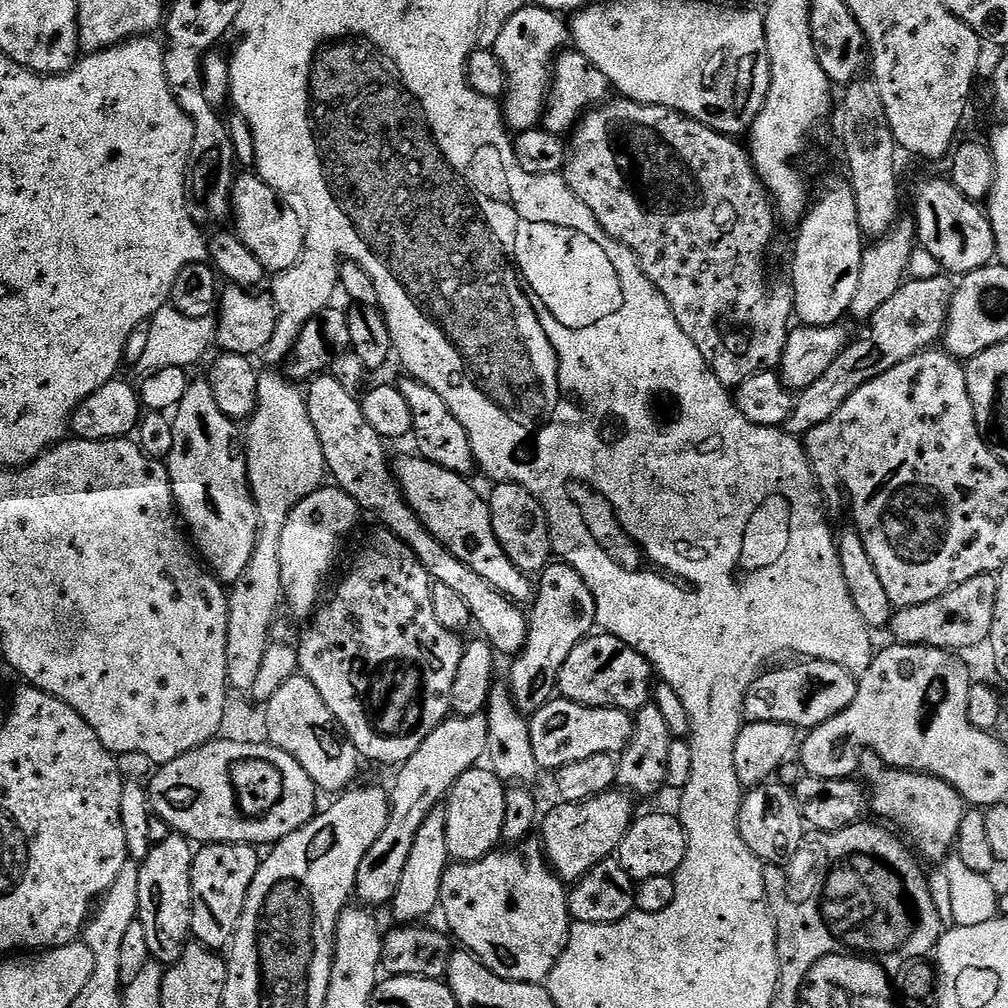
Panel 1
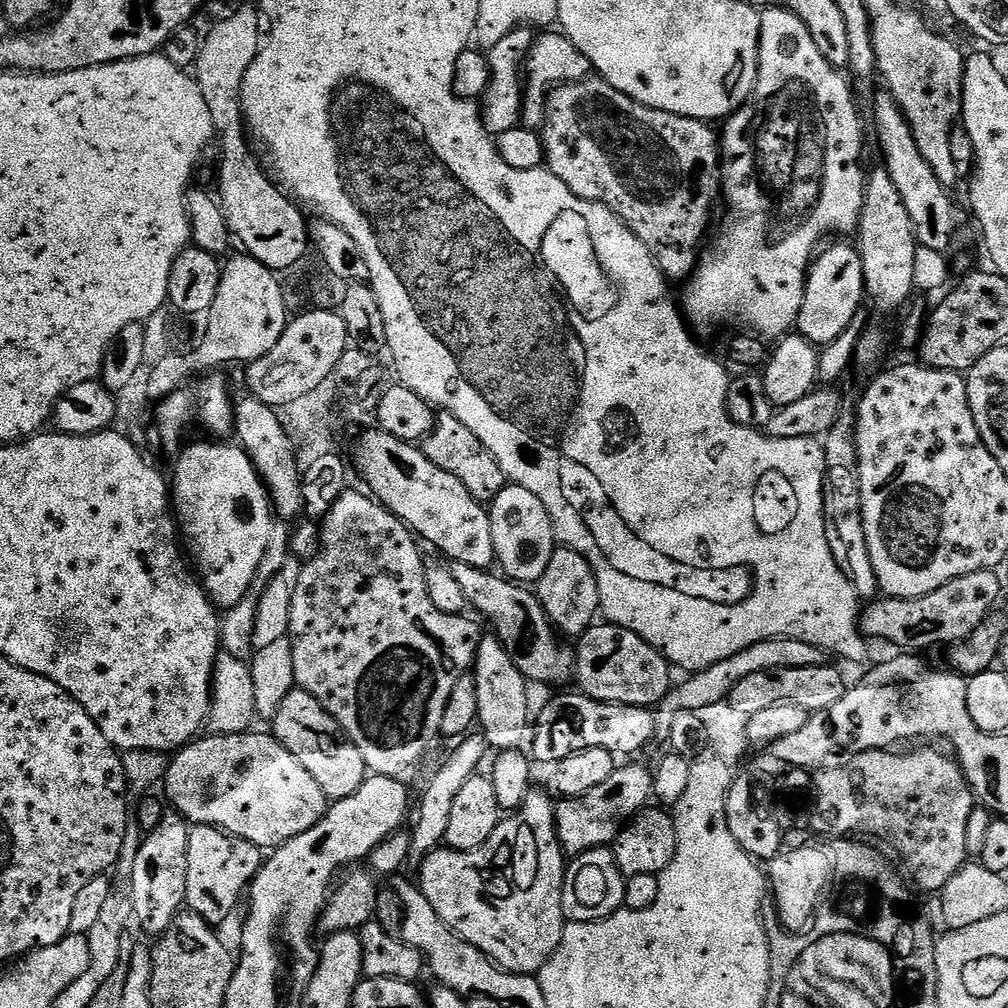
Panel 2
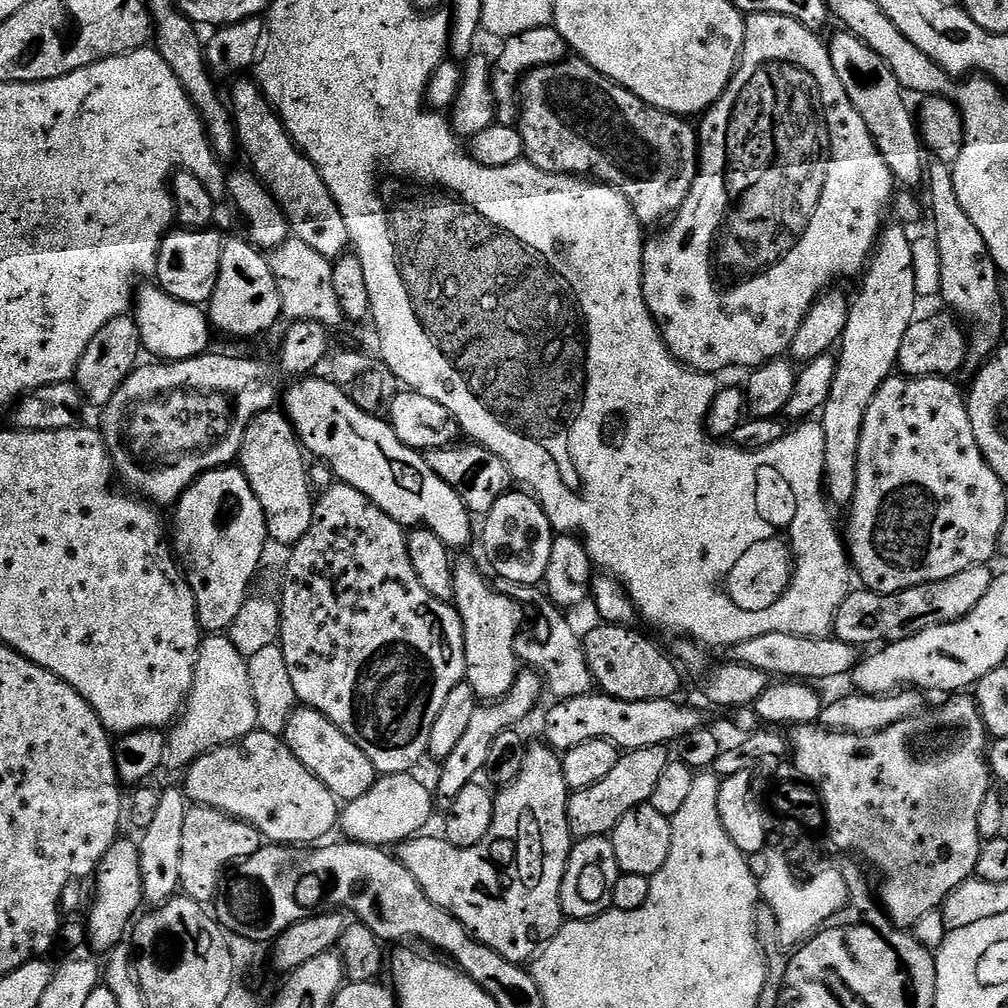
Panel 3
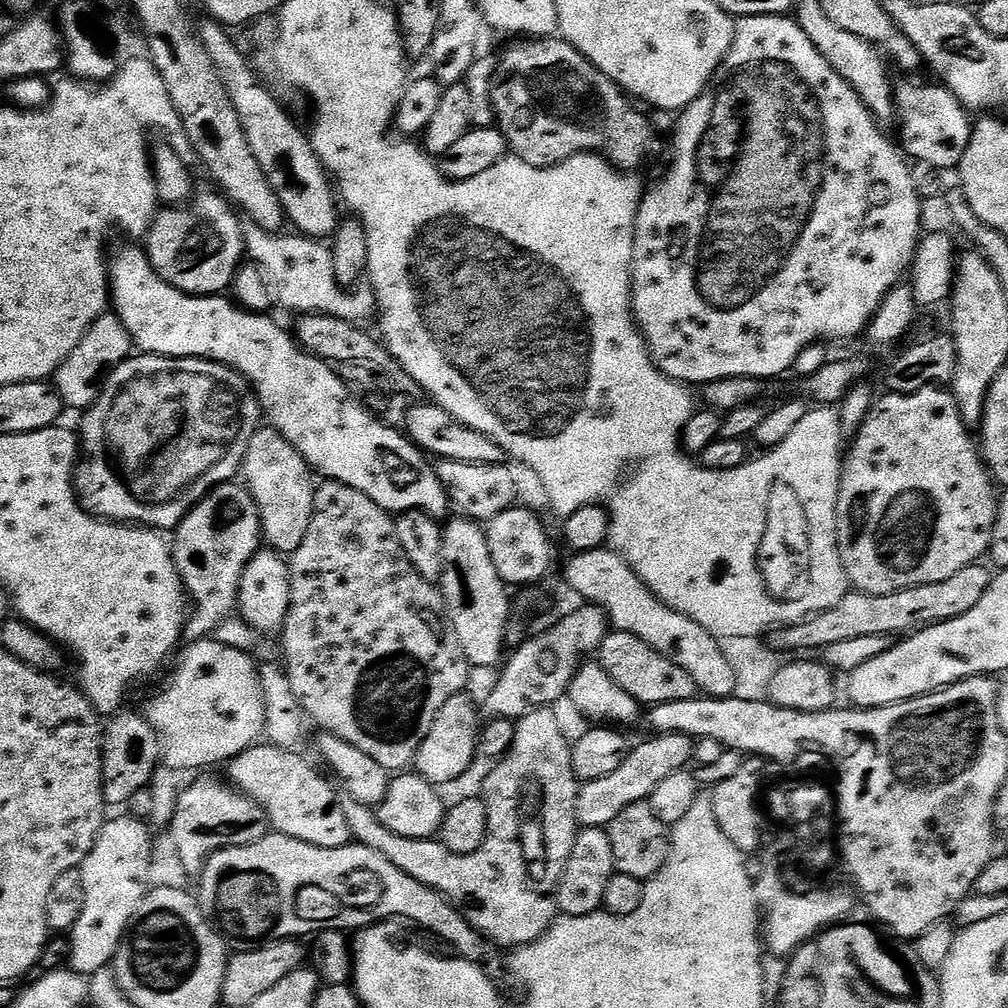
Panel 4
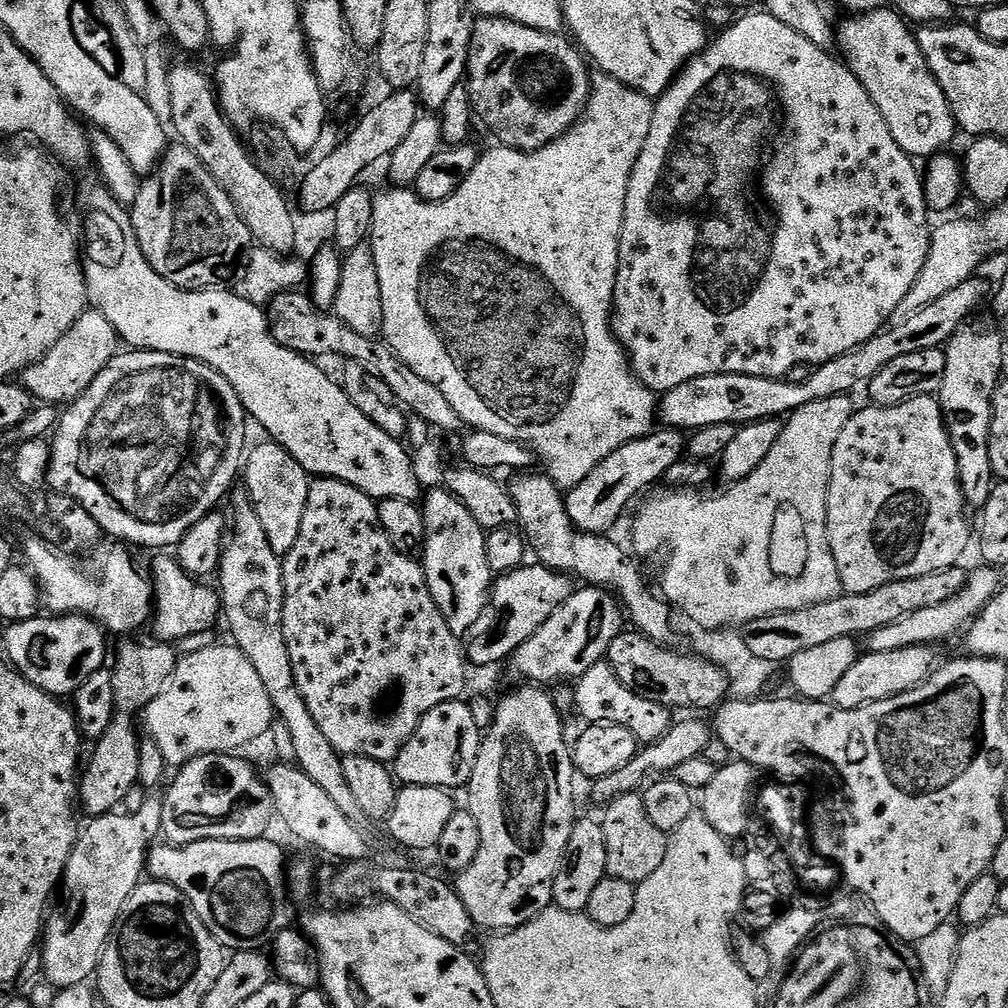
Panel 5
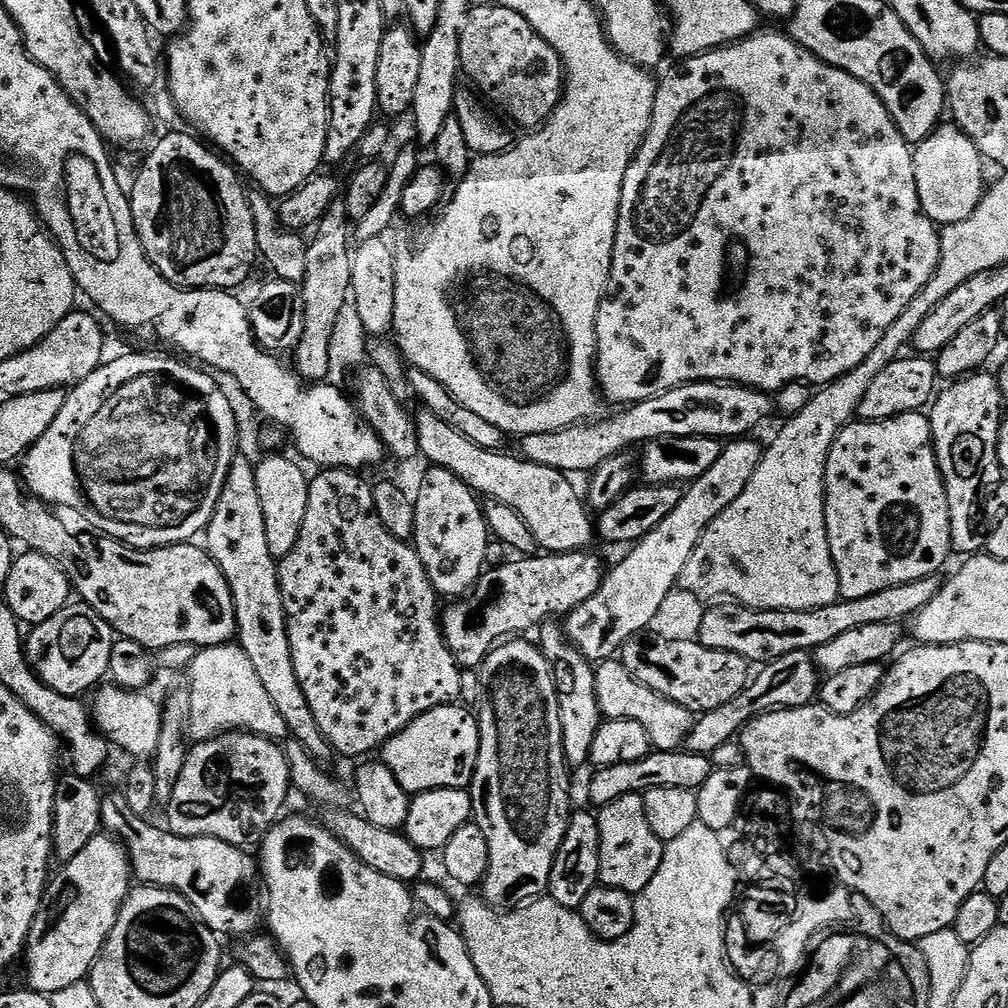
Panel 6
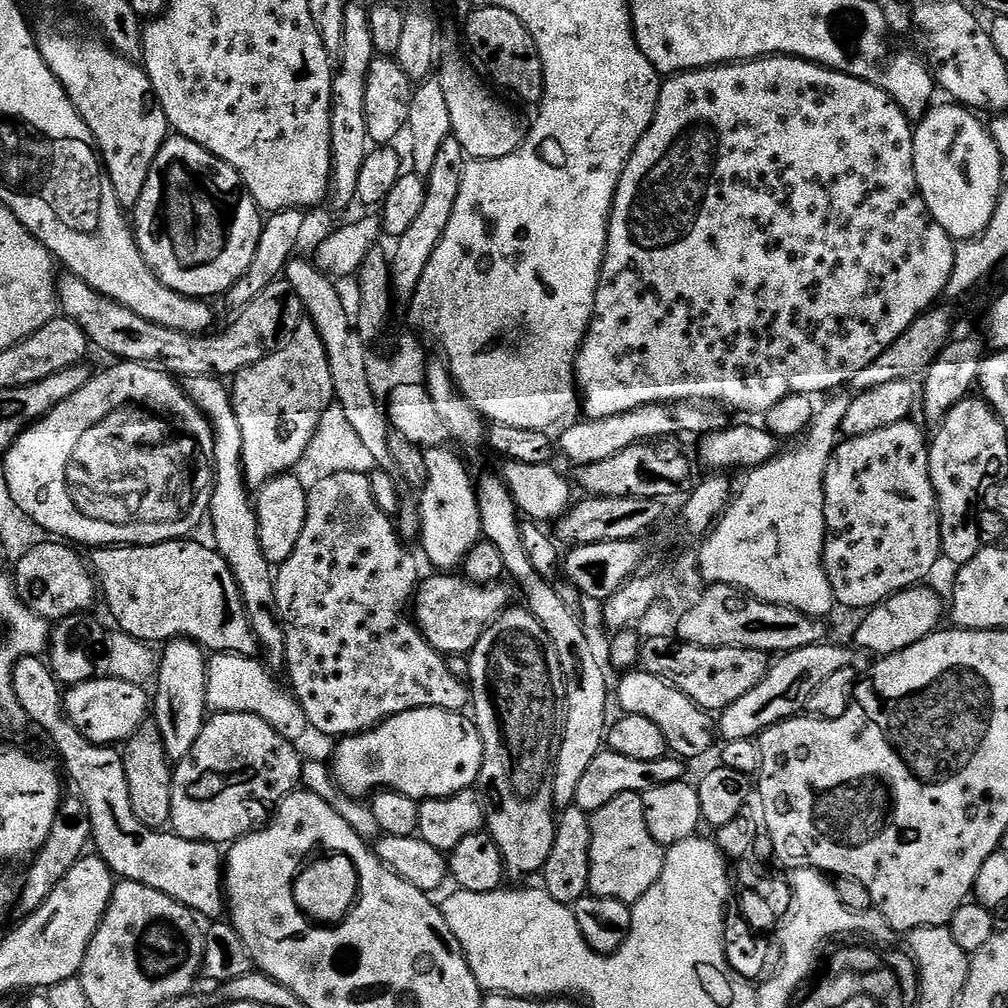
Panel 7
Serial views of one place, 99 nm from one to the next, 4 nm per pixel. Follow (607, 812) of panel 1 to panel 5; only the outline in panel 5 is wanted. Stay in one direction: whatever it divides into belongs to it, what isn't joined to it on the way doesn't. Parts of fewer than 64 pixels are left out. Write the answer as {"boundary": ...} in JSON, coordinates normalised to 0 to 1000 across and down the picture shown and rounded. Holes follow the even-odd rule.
{"boundary":[[[675,714],[668,717],[667,723],[653,736],[636,741],[631,751],[624,758],[617,760],[617,764],[609,764],[609,768],[601,768],[593,772],[587,779],[587,790],[595,797],[602,800],[606,794],[622,786],[638,783],[648,772],[656,768],[667,768],[677,756],[685,756],[685,752],[698,749],[700,740],[708,733],[707,723],[698,714]]]}

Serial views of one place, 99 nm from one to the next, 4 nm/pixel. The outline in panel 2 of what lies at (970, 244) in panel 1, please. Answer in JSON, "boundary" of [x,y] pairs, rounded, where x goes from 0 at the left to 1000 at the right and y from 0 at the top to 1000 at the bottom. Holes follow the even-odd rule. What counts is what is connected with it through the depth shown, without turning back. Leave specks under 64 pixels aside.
{"boundary":[[[873,89],[869,95],[869,104],[865,107],[865,123],[869,126],[869,139],[877,154],[875,166],[883,173],[887,185],[891,185],[891,192],[903,211],[910,243],[939,251],[956,222],[956,214],[952,211],[951,204],[944,199],[945,191],[935,181],[931,181],[927,169],[923,169],[923,164],[919,162],[919,157],[911,153],[911,141],[907,141],[907,133],[895,109],[885,100],[880,90]]]}

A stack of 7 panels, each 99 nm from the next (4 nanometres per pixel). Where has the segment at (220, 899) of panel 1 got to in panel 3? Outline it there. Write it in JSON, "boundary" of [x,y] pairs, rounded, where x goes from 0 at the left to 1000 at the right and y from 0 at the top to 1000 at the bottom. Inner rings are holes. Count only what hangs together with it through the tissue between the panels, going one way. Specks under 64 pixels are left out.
{"boundary":[[[188,801],[182,818],[178,884],[200,898],[209,898],[219,884],[223,866],[259,839],[260,830],[252,818],[241,817],[239,813],[211,802]]]}

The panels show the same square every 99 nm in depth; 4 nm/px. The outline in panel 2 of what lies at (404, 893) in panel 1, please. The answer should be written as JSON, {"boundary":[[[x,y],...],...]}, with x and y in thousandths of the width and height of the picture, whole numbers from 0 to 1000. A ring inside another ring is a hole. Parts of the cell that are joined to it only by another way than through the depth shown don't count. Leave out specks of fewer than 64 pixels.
{"boundary":[[[476,728],[461,729],[453,738],[456,739],[445,748],[444,755],[430,768],[429,775],[422,780],[421,787],[417,790],[417,803],[414,806],[412,803],[413,818],[407,821],[409,838],[405,844],[405,848],[410,854],[420,855],[432,841],[436,841],[441,836],[450,792],[454,792],[458,780],[462,780],[464,773],[477,765],[476,757],[479,756],[480,749],[485,749],[486,746],[484,735]]]}

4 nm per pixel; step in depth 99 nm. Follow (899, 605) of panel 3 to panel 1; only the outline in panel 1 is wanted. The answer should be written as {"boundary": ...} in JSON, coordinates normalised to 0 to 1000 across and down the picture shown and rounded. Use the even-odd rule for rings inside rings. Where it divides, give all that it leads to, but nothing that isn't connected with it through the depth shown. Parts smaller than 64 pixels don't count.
{"boundary":[[[971,571],[962,573],[962,577],[954,577],[946,581],[938,589],[927,593],[927,597],[915,597],[911,601],[889,603],[885,608],[883,620],[884,634],[890,639],[906,639],[920,643],[935,643],[938,645],[952,645],[948,643],[964,643],[967,639],[980,639],[980,631],[986,621],[986,601],[990,593],[988,571]]]}

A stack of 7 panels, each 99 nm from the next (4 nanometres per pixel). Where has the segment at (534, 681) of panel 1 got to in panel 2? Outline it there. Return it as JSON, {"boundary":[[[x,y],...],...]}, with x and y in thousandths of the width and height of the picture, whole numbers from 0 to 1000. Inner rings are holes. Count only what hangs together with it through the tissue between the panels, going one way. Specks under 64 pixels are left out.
{"boundary":[[[553,543],[546,559],[542,561],[542,565],[538,565],[538,573],[531,576],[530,586],[536,594],[536,600],[540,602],[541,609],[544,610],[545,617],[561,632],[578,631],[582,623],[587,622],[595,607],[595,590],[589,565],[583,555],[567,544]]]}

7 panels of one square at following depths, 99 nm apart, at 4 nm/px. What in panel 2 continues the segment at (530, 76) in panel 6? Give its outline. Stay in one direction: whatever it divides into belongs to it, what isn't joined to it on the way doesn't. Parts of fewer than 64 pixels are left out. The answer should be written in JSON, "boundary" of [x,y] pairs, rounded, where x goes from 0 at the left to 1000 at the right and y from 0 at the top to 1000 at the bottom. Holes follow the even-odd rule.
{"boundary":[[[584,77],[574,79],[568,83],[555,83],[546,94],[540,114],[540,126],[535,128],[536,142],[540,145],[540,157],[545,171],[549,171],[558,181],[562,181],[569,193],[586,202],[600,202],[614,218],[624,226],[626,230],[645,248],[647,255],[651,257],[651,263],[659,271],[664,279],[678,279],[690,269],[692,247],[699,241],[698,233],[702,230],[702,217],[710,206],[710,197],[713,199],[716,194],[716,184],[714,181],[714,145],[711,132],[706,132],[701,122],[697,119],[681,117],[673,113],[665,113],[661,109],[646,107],[640,103],[634,103],[629,97],[617,93],[609,85],[605,85],[598,77]]]}

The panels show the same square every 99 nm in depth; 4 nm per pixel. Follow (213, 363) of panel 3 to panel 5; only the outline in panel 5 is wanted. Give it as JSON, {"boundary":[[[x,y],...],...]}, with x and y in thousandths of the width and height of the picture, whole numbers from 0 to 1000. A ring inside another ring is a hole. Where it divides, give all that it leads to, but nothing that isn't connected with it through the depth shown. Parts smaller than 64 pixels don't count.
{"boundary":[[[123,347],[120,348],[116,353],[114,353],[109,360],[105,363],[105,367],[101,367],[101,371],[97,371],[97,375],[93,375],[93,379],[89,383],[89,387],[85,387],[85,391],[81,391],[75,396],[71,401],[66,402],[65,408],[67,409],[59,414],[58,420],[54,426],[54,434],[56,433],[56,438],[53,436],[51,438],[50,443],[52,446],[52,459],[48,465],[48,470],[46,473],[47,480],[52,482],[52,488],[67,492],[71,496],[75,496],[79,499],[80,504],[84,504],[87,507],[87,513],[90,514],[95,519],[96,525],[101,529],[108,528],[112,532],[112,537],[122,538],[124,541],[132,542],[131,540],[140,540],[143,544],[163,544],[159,546],[167,546],[167,543],[178,541],[179,536],[190,525],[190,523],[196,518],[200,518],[200,514],[204,514],[206,509],[211,507],[215,503],[214,500],[218,495],[225,493],[227,489],[231,487],[232,481],[230,479],[235,479],[236,473],[240,468],[240,461],[244,455],[244,443],[242,444],[242,436],[246,433],[246,421],[248,422],[248,414],[245,409],[243,409],[240,399],[236,395],[236,391],[232,387],[232,383],[227,379],[227,377],[220,371],[216,371],[216,367],[212,367],[206,361],[201,361],[195,357],[189,357],[184,353],[174,353],[173,351],[165,351],[164,349],[141,349],[138,347]]]}

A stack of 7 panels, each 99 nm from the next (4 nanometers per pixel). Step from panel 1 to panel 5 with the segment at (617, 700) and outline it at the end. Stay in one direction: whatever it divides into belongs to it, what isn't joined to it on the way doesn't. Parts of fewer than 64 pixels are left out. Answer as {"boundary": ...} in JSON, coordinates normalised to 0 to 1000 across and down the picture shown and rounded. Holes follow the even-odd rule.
{"boundary":[[[616,625],[613,633],[605,637],[601,652],[603,660],[625,685],[653,696],[657,700],[674,702],[703,702],[709,704],[724,690],[724,669],[697,649],[682,651],[670,647],[663,639],[654,639],[636,627]]]}

